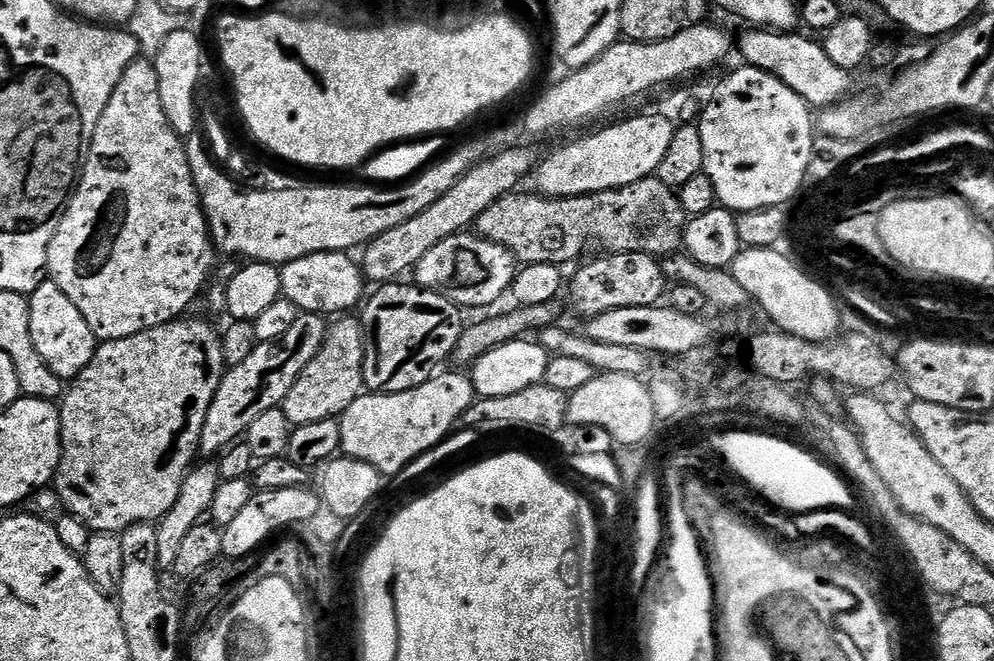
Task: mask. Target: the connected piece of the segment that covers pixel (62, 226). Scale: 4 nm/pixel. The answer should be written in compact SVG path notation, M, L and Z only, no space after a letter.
M143 58L133 60L129 68L122 74L121 81L115 86L101 117L98 118L97 126L92 132L90 143L86 148L86 155L82 160L82 167L79 169L74 191L71 193L62 215L57 219L55 233L51 236L47 254L44 255L45 271L49 281L56 284L68 302L82 314L83 320L90 327L93 339L98 342L108 343L132 337L134 334L157 328L163 324L170 324L173 320L183 317L187 313L184 311L191 306L192 299L203 290L204 283L208 280L208 267L212 264L214 245L208 234L204 210L200 206L200 197L196 187L192 185L192 172L188 169L188 157L185 149L183 147L180 149L179 143L181 144L181 141L164 119L153 61Z

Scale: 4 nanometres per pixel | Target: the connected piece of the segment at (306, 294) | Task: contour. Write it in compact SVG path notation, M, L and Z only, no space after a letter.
M319 252L283 265L280 268L281 297L304 314L336 318L347 313L366 296L366 281L360 265L350 257L348 252Z

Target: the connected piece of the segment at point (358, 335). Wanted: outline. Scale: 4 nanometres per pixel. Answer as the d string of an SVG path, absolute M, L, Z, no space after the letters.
M345 315L327 329L324 344L318 354L298 374L290 394L286 394L282 413L289 425L322 422L341 416L357 396L361 395L364 382L364 330L355 315Z

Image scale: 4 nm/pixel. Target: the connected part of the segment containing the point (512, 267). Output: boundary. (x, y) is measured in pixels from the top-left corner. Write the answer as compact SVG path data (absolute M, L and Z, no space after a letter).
M461 234L446 238L446 242L438 242L438 246L416 264L414 284L426 292L435 292L455 307L457 304L460 308L488 308L495 300L505 299L517 271L517 265L505 248L472 234Z

